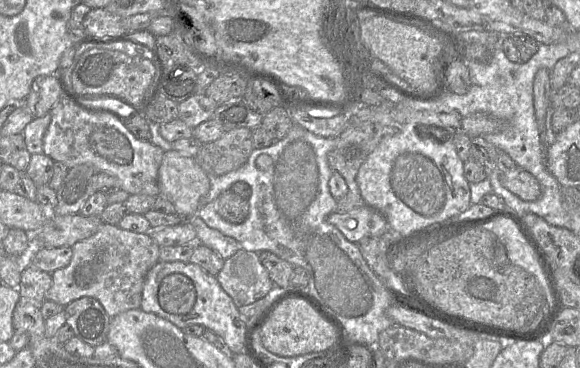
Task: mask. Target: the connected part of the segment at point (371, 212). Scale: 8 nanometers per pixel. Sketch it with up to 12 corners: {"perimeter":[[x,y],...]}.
{"perimeter":[[367,205],[327,221],[354,243],[389,231]]}

